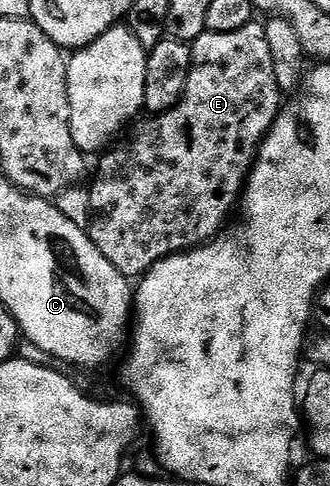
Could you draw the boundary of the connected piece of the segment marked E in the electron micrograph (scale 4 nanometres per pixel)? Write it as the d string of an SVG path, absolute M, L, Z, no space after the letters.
M251 21L235 32L203 33L191 44L191 49L193 71L189 74L187 88L183 92L179 104L167 111L166 114L146 117L146 122L138 121L132 127L134 130L129 142L118 141L112 149L102 153L99 158L101 163L97 166L97 179L94 180L93 186L88 187L92 214L92 221L87 227L88 236L95 244L95 248L99 248L99 252L103 252L103 256L107 256L107 260L111 260L111 264L115 264L115 268L119 268L119 272L130 280L140 279L155 263L162 262L164 258L179 254L183 250L194 250L197 246L205 245L206 242L222 233L223 227L230 221L229 213L235 210L239 202L239 195L245 189L249 171L252 170L257 151L261 148L261 141L273 127L273 121L277 119L277 115L283 110L283 106L281 106L283 92L273 75L271 48L267 44L265 27L260 21Z

